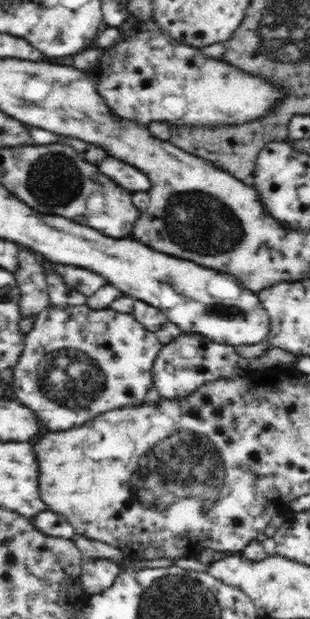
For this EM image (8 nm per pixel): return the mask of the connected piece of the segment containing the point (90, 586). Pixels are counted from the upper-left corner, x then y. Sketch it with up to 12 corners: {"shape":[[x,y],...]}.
{"shape":[[85,558],[80,578],[89,596],[115,582],[120,565]]}

